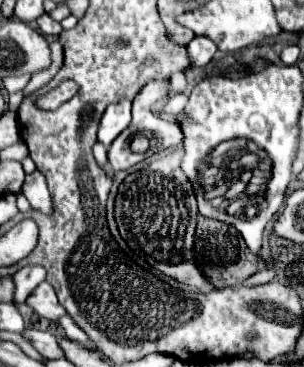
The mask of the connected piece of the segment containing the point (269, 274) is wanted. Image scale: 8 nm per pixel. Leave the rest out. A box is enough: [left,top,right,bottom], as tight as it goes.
[246,268,276,284]

